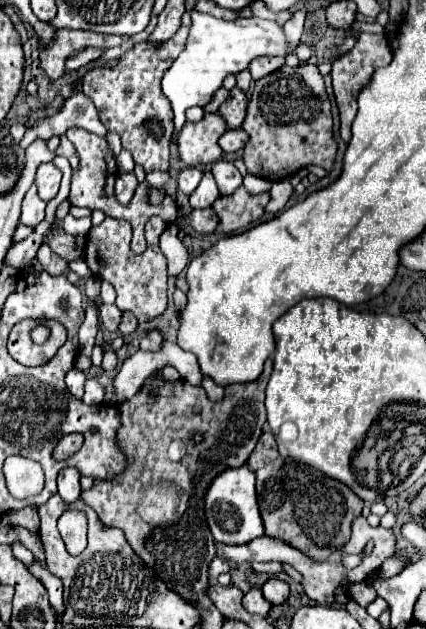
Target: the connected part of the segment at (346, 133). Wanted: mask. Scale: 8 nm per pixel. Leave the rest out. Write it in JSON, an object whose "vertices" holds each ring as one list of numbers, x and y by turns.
{"vertices":[[361,33,355,48,333,62,333,70,331,70,333,92,335,92,335,100,337,100,339,114,341,114,341,138,345,142,351,138,351,124,353,124,355,114,357,114,357,94,359,94,359,90,369,82,373,70,387,66,391,62,391,58,393,58,393,51,385,33]]}

